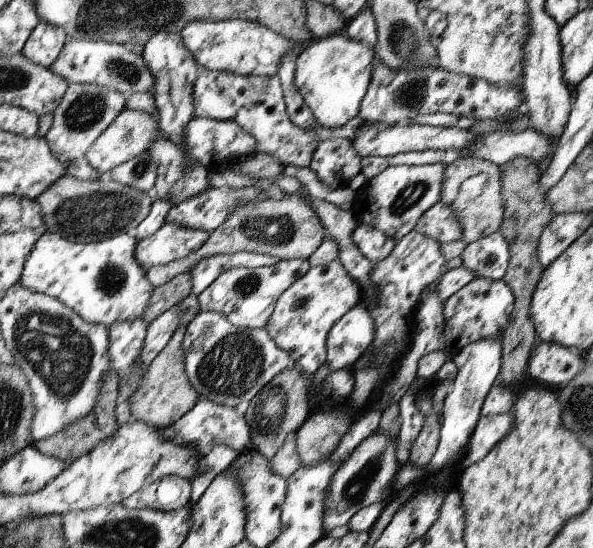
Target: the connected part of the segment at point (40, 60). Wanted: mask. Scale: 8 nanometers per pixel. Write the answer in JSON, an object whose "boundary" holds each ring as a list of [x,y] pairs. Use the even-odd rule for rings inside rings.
{"boundary":[[[40,21],[26,40],[21,53],[30,61],[49,68],[68,40],[62,28]]]}

